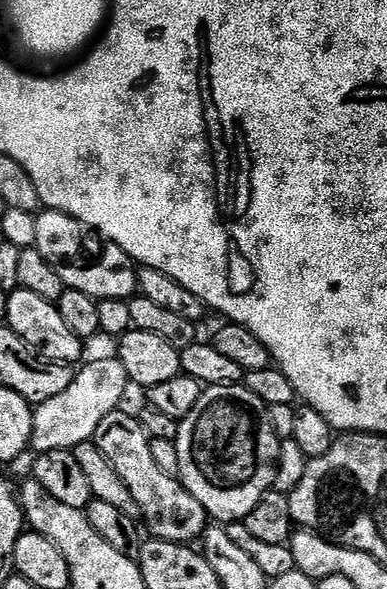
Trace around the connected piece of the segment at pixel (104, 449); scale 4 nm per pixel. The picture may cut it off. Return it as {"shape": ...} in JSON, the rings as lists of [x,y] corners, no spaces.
{"shape":[[[124,409],[111,411],[102,420],[102,425],[98,425],[94,442],[96,448],[108,458],[110,465],[118,469],[118,477],[122,477],[126,489],[130,489],[140,510],[143,526],[151,538],[165,543],[192,545],[203,536],[205,527],[209,526],[210,516],[180,484],[177,476],[167,475],[162,473],[162,469],[158,469],[158,464],[154,462],[154,453],[150,453],[152,439],[134,416],[127,415]]]}

